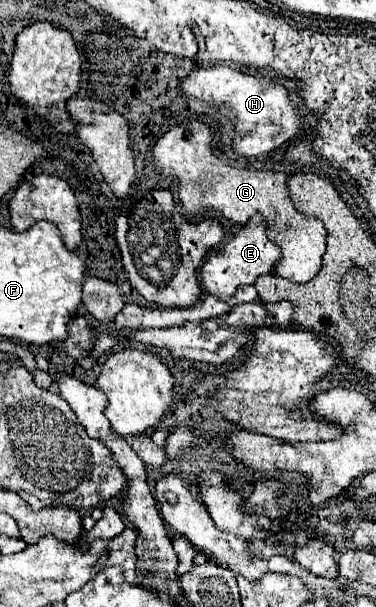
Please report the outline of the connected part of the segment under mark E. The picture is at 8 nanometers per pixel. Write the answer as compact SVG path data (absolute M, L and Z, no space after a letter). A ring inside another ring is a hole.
M260 213L252 215L248 225L244 225L230 241L228 245L222 245L222 249L216 253L210 253L200 269L200 283L204 291L210 295L216 295L220 299L228 299L236 293L238 285L254 285L256 279L264 273L272 273L274 263L280 259L280 249L268 239L266 235L266 221Z

